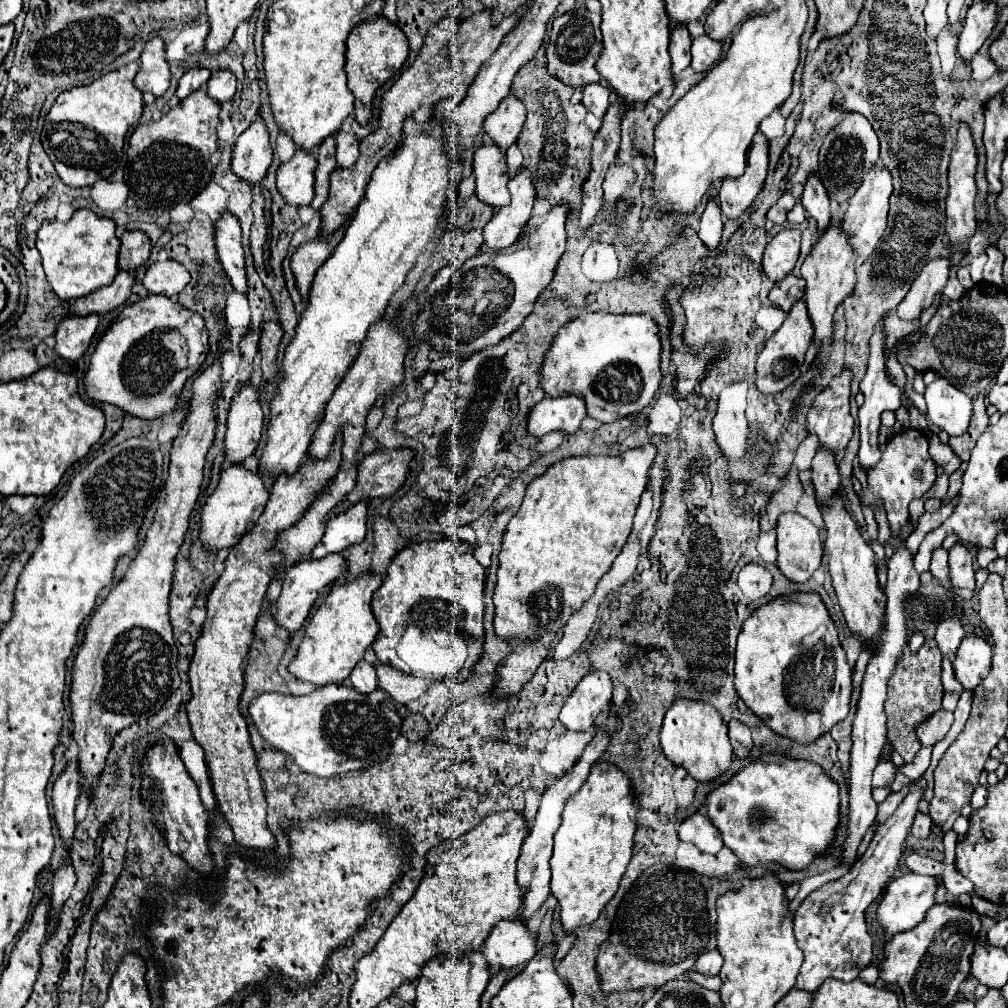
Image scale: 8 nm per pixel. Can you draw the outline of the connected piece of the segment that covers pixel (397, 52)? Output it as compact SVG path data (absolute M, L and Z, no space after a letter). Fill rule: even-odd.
M385 16L365 20L353 28L347 38L345 52L345 72L347 88L355 96L355 118L359 124L367 124L371 118L371 102L381 84L385 84L395 70L399 70L409 56L409 42L405 34L397 28L397 22L389 22Z

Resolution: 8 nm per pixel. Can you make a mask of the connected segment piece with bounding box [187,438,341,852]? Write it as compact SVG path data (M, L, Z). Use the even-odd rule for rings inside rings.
M337 438L335 444L337 446L331 450L327 460L307 458L307 462L293 476L279 476L275 480L273 488L269 490L269 502L255 528L231 548L223 574L207 596L207 620L201 636L195 642L195 656L189 668L193 698L187 704L187 714L193 736L205 750L205 762L217 806L231 826L235 842L243 848L259 852L273 852L277 844L275 836L267 828L267 802L257 770L257 756L251 746L247 722L239 710L239 698L245 684L241 664L249 652L249 644L253 642L253 628L267 586L273 580L273 566L281 560L281 556L271 550L273 540L281 528L293 526L293 522L305 514L317 492L321 492L329 478L337 472L341 462L341 440Z

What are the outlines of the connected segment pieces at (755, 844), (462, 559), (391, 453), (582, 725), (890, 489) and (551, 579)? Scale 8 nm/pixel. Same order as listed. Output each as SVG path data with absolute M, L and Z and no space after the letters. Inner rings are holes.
M765 754L757 762L745 766L727 784L719 786L707 796L707 814L711 820L699 812L683 820L679 826L679 840L695 844L705 854L717 854L725 844L747 866L775 862L787 870L801 872L813 862L815 856L821 856L831 846L837 834L839 816L841 816L839 788L837 782L831 780L831 776L827 776L819 764L785 758L779 754Z
M441 538L415 542L399 550L371 602L381 628L373 642L381 664L423 678L457 674L459 682L465 680L483 652L483 590L485 568L475 560L467 542ZM403 648L405 652L399 652Z
M407 448L375 450L359 462L357 486L345 496L345 504L353 506L359 500L385 498L397 492L409 474L413 452Z
M607 672L587 674L561 708L559 720L567 730L587 730L595 724L595 718L611 702L611 676Z
M913 428L895 434L887 442L887 446L881 454L881 460L877 464L873 464L873 468L867 470L867 490L883 500L883 506L885 506L885 512L887 512L887 518L889 518L889 524L893 530L893 538L899 538L899 528L903 524L907 524L907 520L909 520L909 510L907 510L909 502L915 498L921 498L933 486L933 482L937 478L935 470L937 470L937 466L931 460L929 450L927 450L927 438L919 430L913 430ZM917 470L923 474L921 480L913 478L913 472L917 472Z
M655 444L629 448L619 456L573 456L551 464L545 474L527 486L519 512L511 518L499 554L495 586L495 632L513 638L551 638L595 592L601 576L627 542L639 498L647 486L647 472L657 454Z

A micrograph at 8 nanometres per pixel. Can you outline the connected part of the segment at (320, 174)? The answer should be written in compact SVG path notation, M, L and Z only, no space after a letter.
M329 136L319 146L319 156L317 156L317 168L315 168L315 200L311 202L311 206L315 210L319 210L323 206L323 202L327 200L327 194L329 194L329 174L335 168L337 168L337 160L335 160L335 138Z

